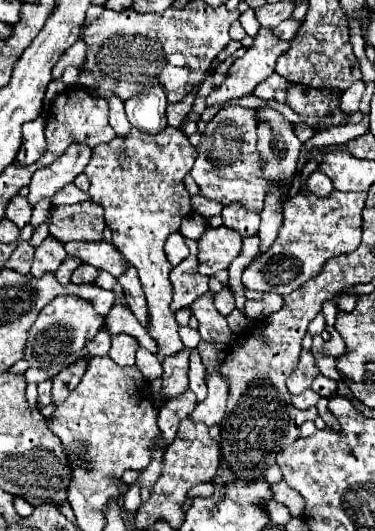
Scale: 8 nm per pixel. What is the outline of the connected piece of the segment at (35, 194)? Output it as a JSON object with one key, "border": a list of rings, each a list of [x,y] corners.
{"border":[[[71,144],[67,152],[55,160],[47,168],[39,168],[29,184],[29,204],[35,206],[41,200],[51,200],[55,192],[59,192],[63,186],[71,184],[77,174],[81,174],[91,158],[91,148],[85,144]]]}

